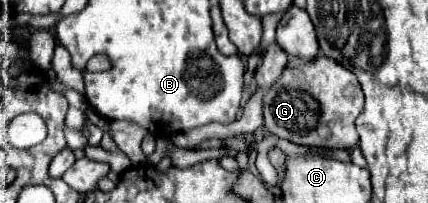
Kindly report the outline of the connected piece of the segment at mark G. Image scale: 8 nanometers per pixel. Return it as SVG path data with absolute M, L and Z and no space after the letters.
M322 53L320 57L316 57L316 61L298 61L298 57L290 57L280 81L276 81L276 85L272 85L272 89L264 95L264 127L276 137L296 145L318 149L352 149L358 143L354 121L362 113L362 109L364 93L356 75L352 75L348 69L324 57Z

